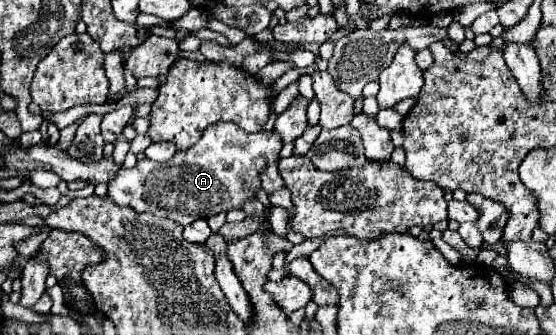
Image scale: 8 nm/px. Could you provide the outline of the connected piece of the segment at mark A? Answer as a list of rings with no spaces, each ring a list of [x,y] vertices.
[[[233,122],[211,124],[209,128],[205,128],[201,140],[193,148],[189,148],[185,152],[177,152],[167,162],[155,162],[155,160],[143,158],[131,170],[121,168],[117,172],[117,176],[107,182],[107,188],[109,188],[107,196],[121,206],[131,206],[137,212],[151,212],[153,216],[169,218],[169,220],[185,226],[197,218],[209,218],[211,214],[229,212],[233,208],[241,210],[247,200],[257,198],[255,194],[257,194],[257,190],[261,190],[261,170],[279,160],[281,148],[283,148],[281,136],[277,136],[275,130],[271,130],[271,132],[261,130],[257,134],[251,134],[251,132],[237,128],[237,124],[233,124]]]

